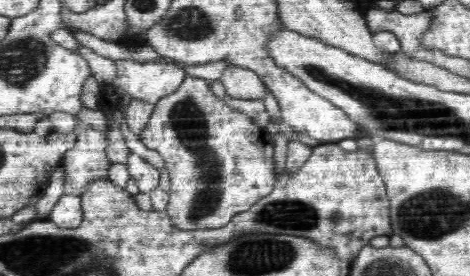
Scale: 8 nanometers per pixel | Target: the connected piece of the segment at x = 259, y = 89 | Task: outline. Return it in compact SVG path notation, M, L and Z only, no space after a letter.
M226 65L220 78L229 97L264 100L268 91L261 77L251 69Z

